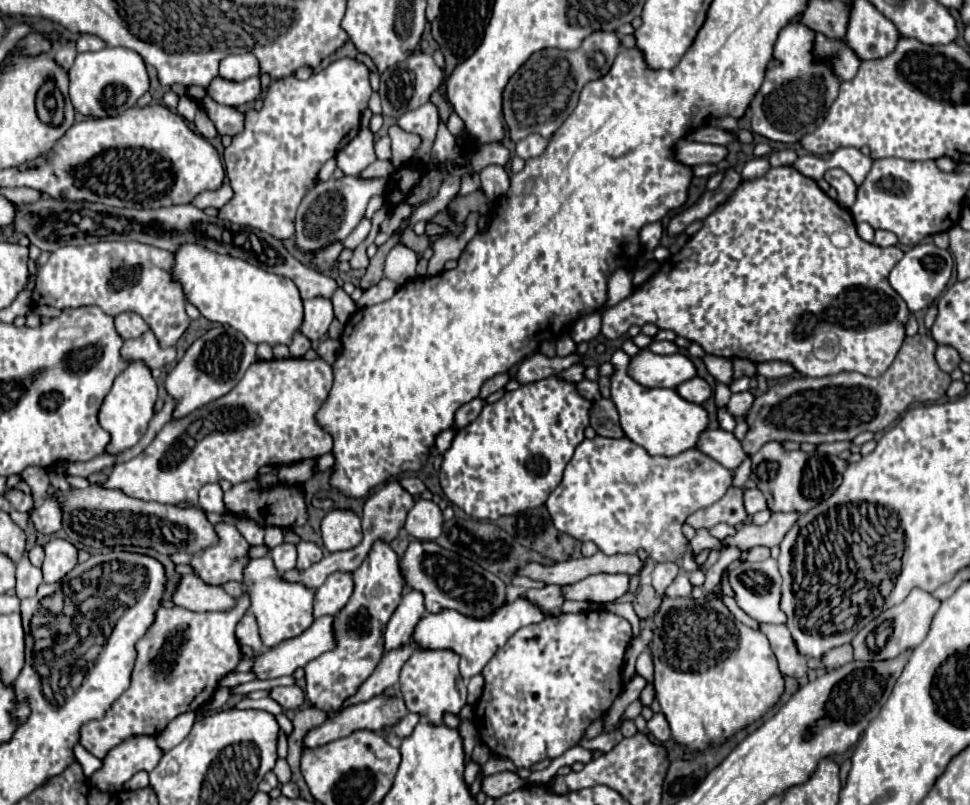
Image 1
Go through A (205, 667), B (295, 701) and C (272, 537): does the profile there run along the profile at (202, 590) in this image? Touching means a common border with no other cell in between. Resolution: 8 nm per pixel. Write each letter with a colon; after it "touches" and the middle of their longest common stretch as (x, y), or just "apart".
A: touches (207, 610)
B: apart
C: apart

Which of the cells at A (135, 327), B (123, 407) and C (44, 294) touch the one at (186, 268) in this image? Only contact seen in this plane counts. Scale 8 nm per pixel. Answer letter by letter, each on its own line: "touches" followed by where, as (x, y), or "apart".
A: apart
B: apart
C: touches (174, 281)

